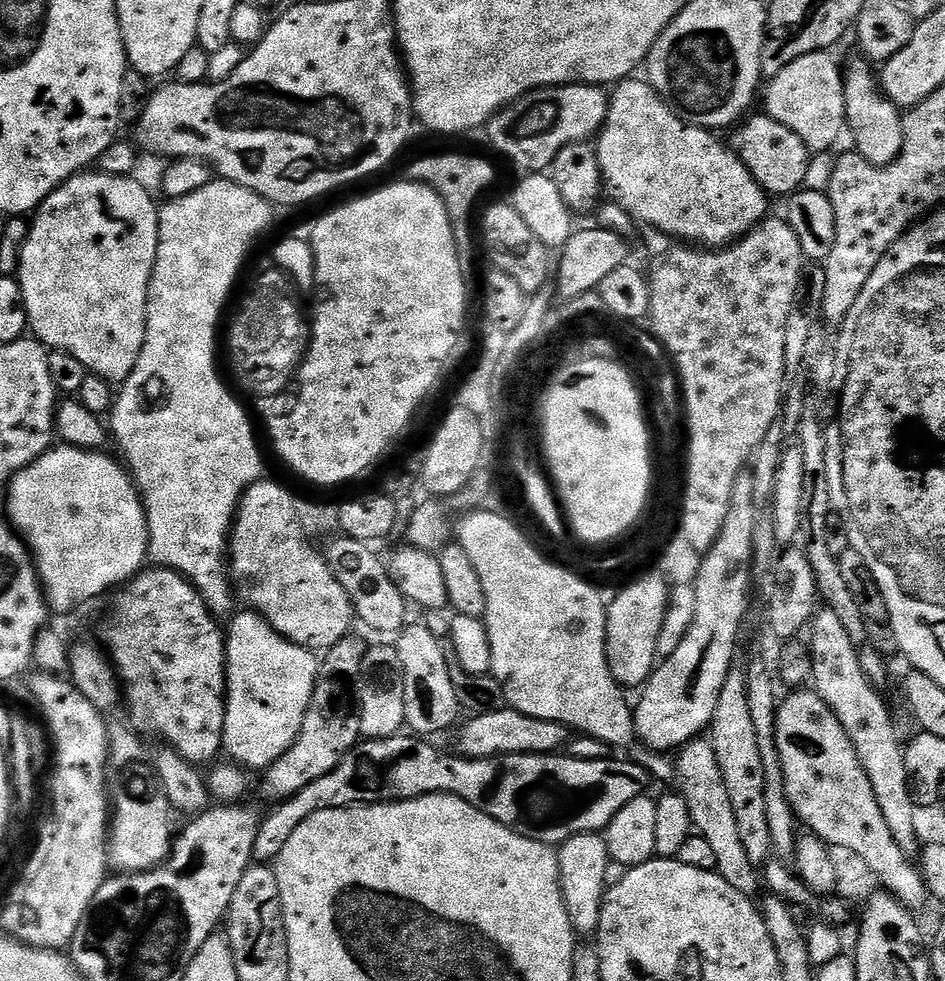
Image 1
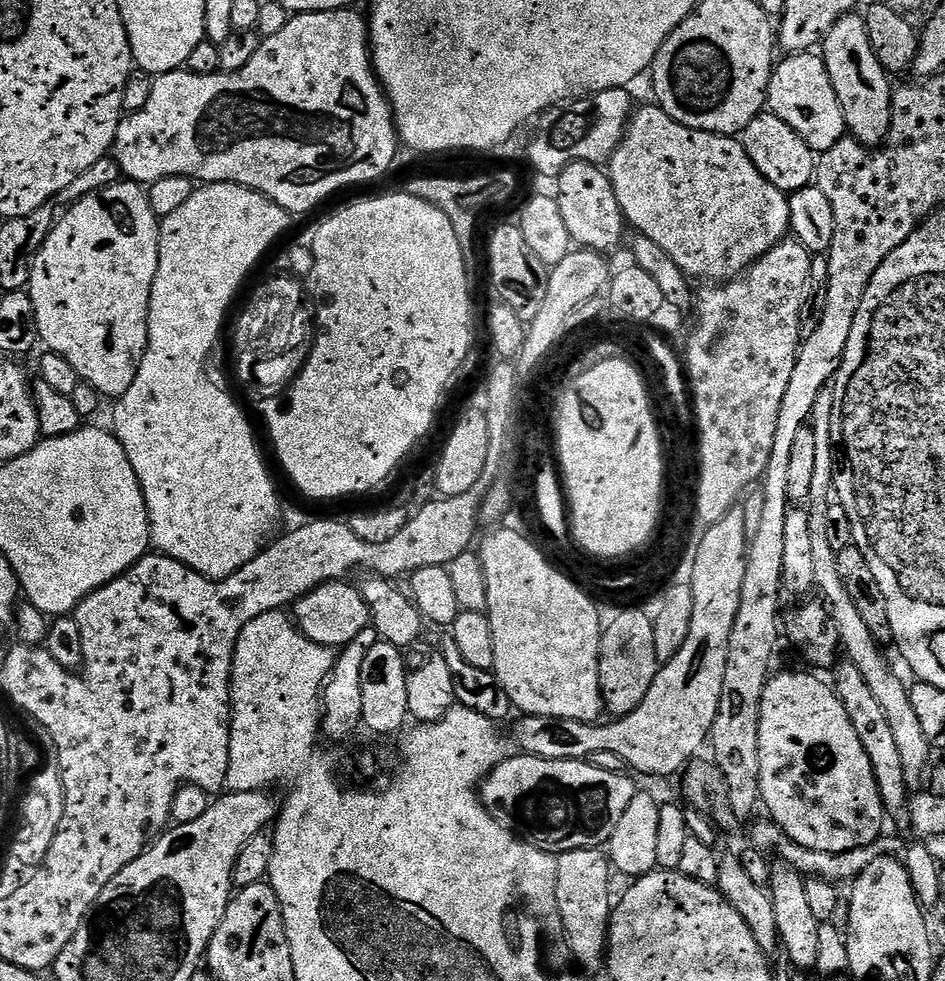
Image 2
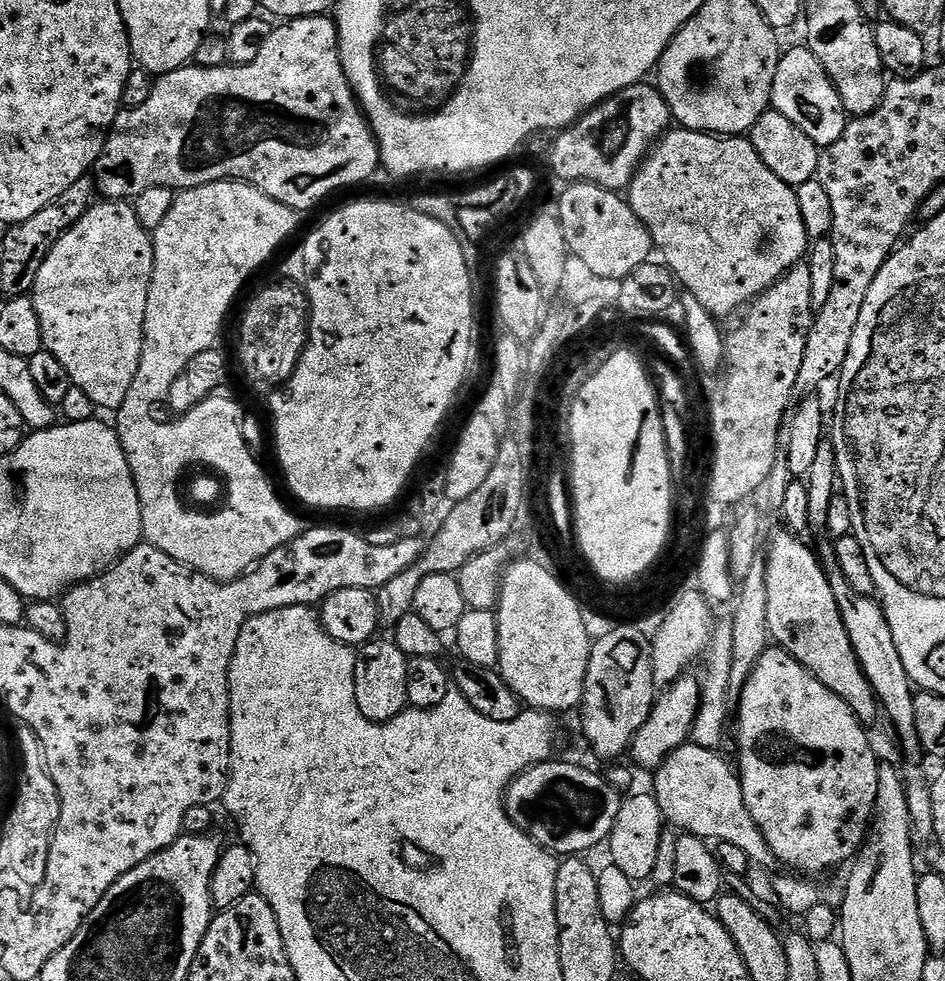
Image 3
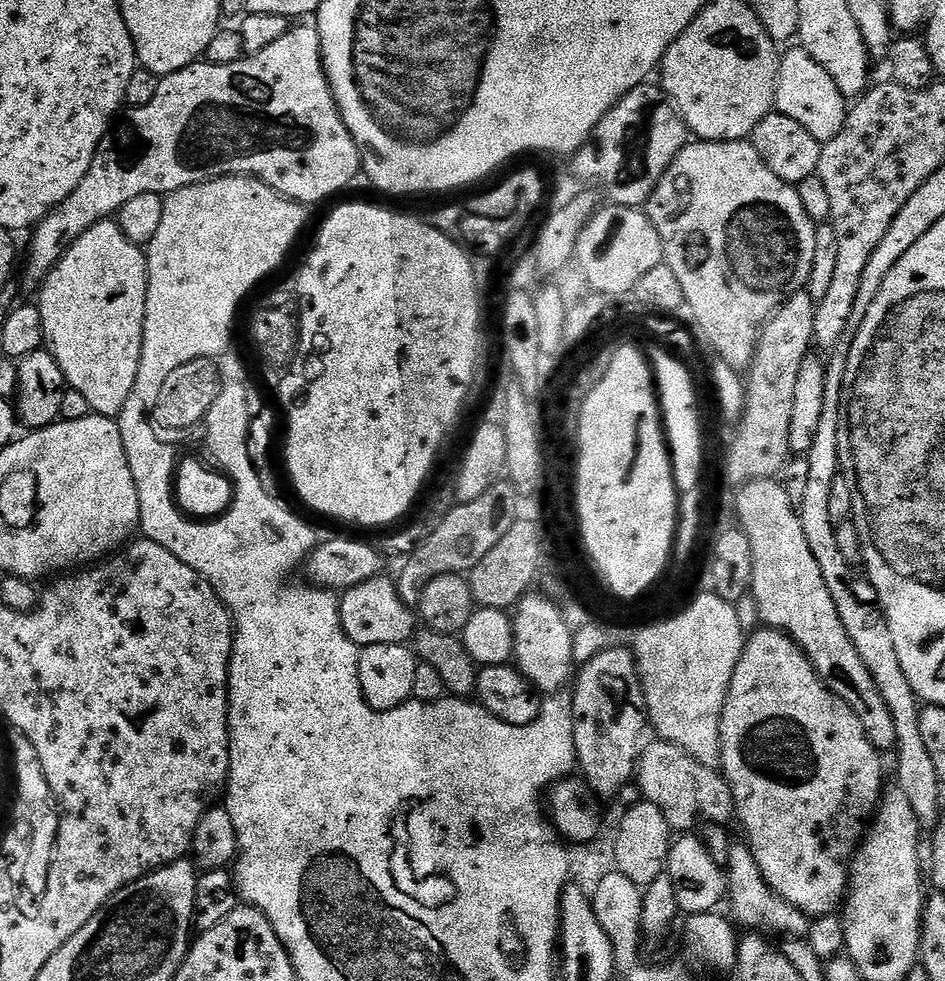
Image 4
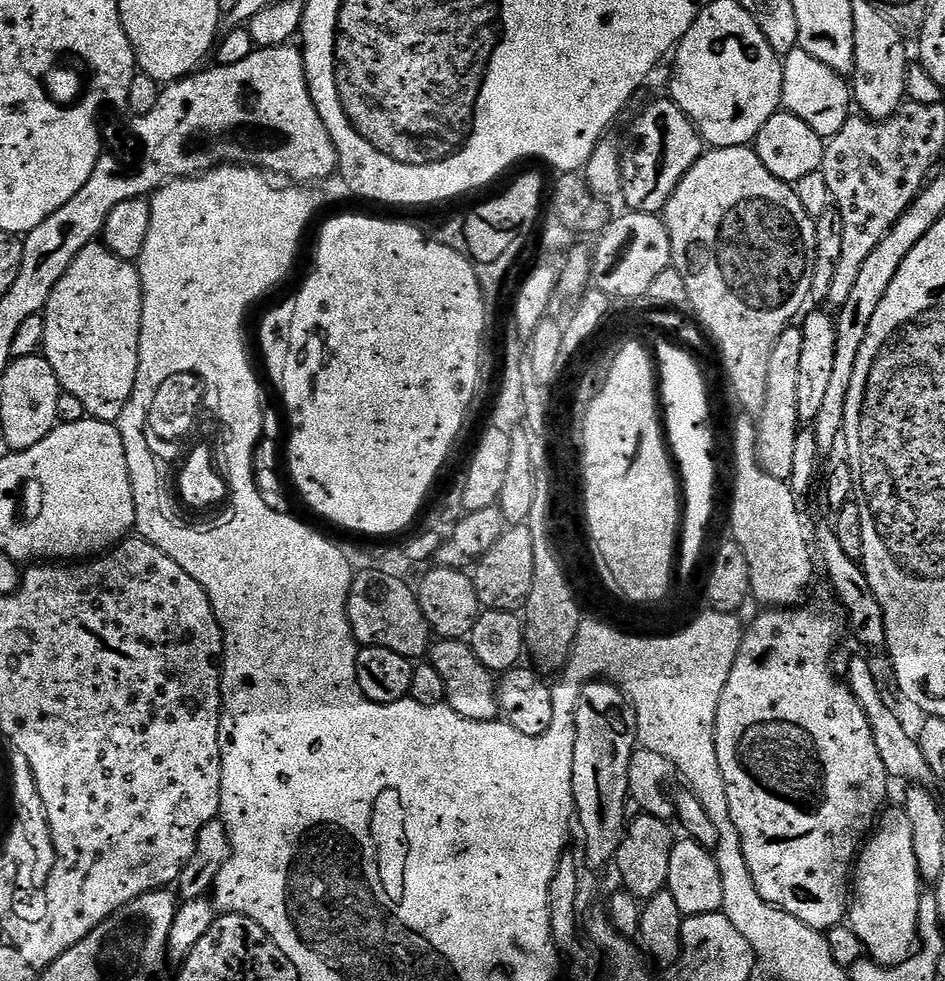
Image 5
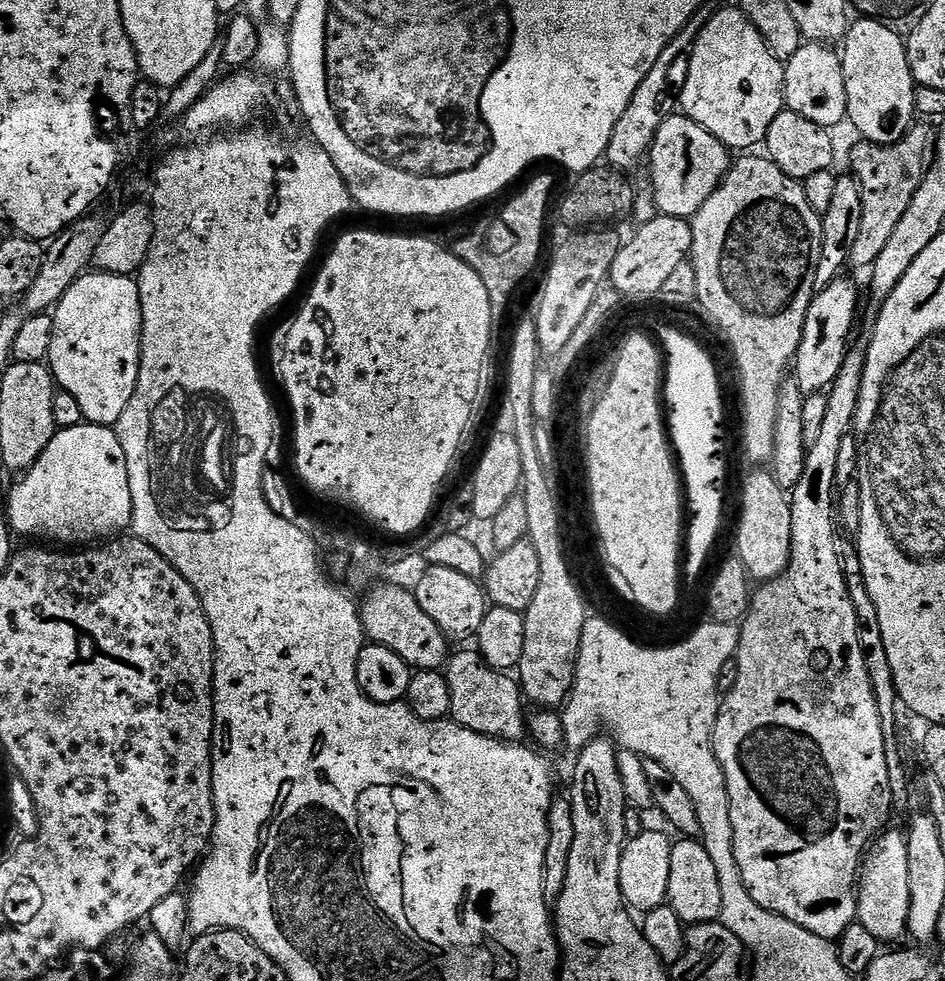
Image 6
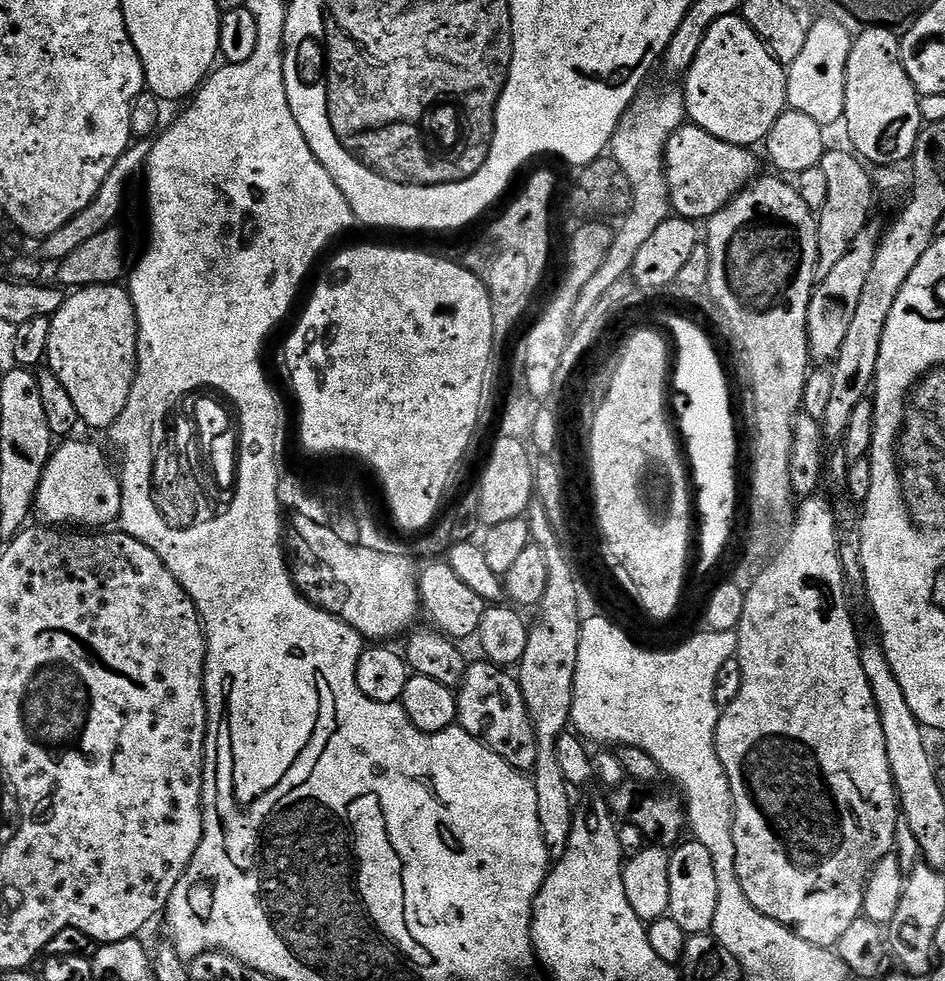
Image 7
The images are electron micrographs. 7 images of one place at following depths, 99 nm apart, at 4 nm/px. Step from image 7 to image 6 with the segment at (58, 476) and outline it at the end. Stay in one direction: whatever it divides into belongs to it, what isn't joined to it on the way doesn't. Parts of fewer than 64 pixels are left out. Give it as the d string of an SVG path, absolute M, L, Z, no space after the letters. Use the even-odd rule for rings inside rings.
M85 422L59 429L50 446L42 450L38 462L17 480L20 481L8 492L6 505L8 526L17 537L41 536L41 541L57 540L60 546L92 546L131 529L130 474L126 470L126 450L118 442L115 427Z

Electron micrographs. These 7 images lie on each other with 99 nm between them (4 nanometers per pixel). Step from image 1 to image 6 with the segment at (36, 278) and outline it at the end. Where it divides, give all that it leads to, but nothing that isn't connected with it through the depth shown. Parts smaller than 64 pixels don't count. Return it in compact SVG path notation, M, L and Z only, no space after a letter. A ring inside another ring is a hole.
M88 270L62 294L51 313L54 334L50 338L50 354L46 361L53 381L78 401L85 421L90 424L115 426L122 418L122 410L134 398L140 373L140 335L142 334L142 306L140 285L132 276Z

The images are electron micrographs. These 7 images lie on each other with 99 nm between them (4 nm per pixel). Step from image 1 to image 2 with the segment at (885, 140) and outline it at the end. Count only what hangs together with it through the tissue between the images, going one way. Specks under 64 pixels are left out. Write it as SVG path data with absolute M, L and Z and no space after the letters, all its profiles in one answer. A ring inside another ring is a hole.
M849 14L838 18L824 36L822 55L851 137L868 147L879 147L888 136L894 88L888 85L890 76L884 71L882 62L874 58L874 46L870 46L863 15Z

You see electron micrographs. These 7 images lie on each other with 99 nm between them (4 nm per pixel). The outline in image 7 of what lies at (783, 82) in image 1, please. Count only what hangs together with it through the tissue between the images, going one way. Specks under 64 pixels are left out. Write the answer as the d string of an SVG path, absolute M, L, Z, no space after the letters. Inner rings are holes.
M820 20L808 29L806 46L794 63L787 65L788 108L807 114L825 126L840 124L846 106L847 59L850 58L853 33L840 20Z

